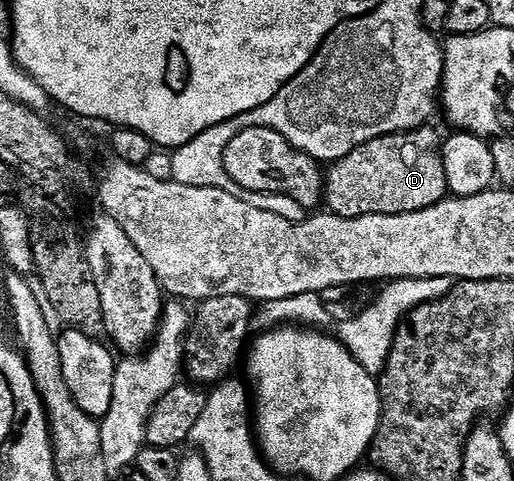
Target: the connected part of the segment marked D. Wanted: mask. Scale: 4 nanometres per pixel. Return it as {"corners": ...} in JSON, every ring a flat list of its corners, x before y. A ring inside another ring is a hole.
{"corners":[[425,125,398,135,383,135,358,145,327,168,324,199,327,210,353,219,367,215,401,215,430,209,449,198,442,135]]}

